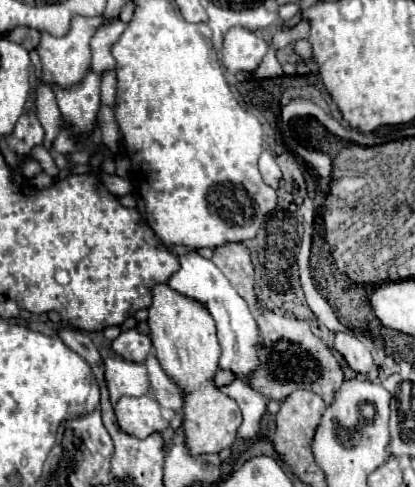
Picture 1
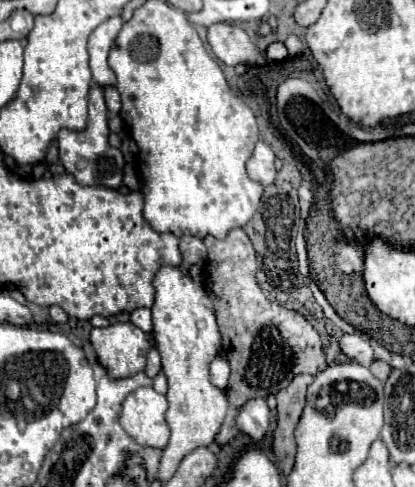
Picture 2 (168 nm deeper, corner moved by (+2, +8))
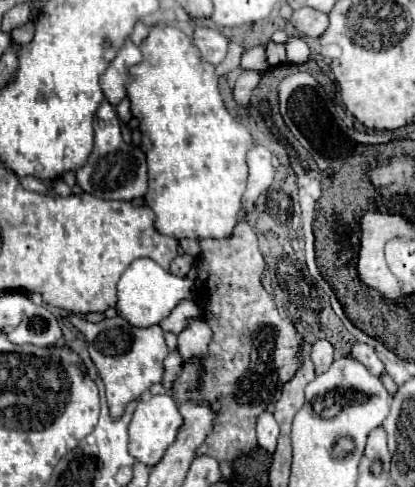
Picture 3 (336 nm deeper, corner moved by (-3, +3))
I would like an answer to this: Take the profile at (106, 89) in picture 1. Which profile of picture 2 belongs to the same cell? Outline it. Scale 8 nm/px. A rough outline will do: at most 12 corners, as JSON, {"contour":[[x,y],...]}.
{"contour":[[114,86],[104,88],[108,110],[120,112],[120,94]]}

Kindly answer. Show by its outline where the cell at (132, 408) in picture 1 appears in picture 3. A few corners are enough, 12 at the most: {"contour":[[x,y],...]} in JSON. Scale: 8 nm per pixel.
{"contour":[[169,393],[145,395],[129,423],[129,453],[153,467],[183,417]]}

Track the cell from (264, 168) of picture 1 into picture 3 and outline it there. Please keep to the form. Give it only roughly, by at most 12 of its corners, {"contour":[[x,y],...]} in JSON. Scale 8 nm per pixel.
{"contour":[[255,145],[247,153],[245,189],[249,213],[273,183],[271,151]]}

